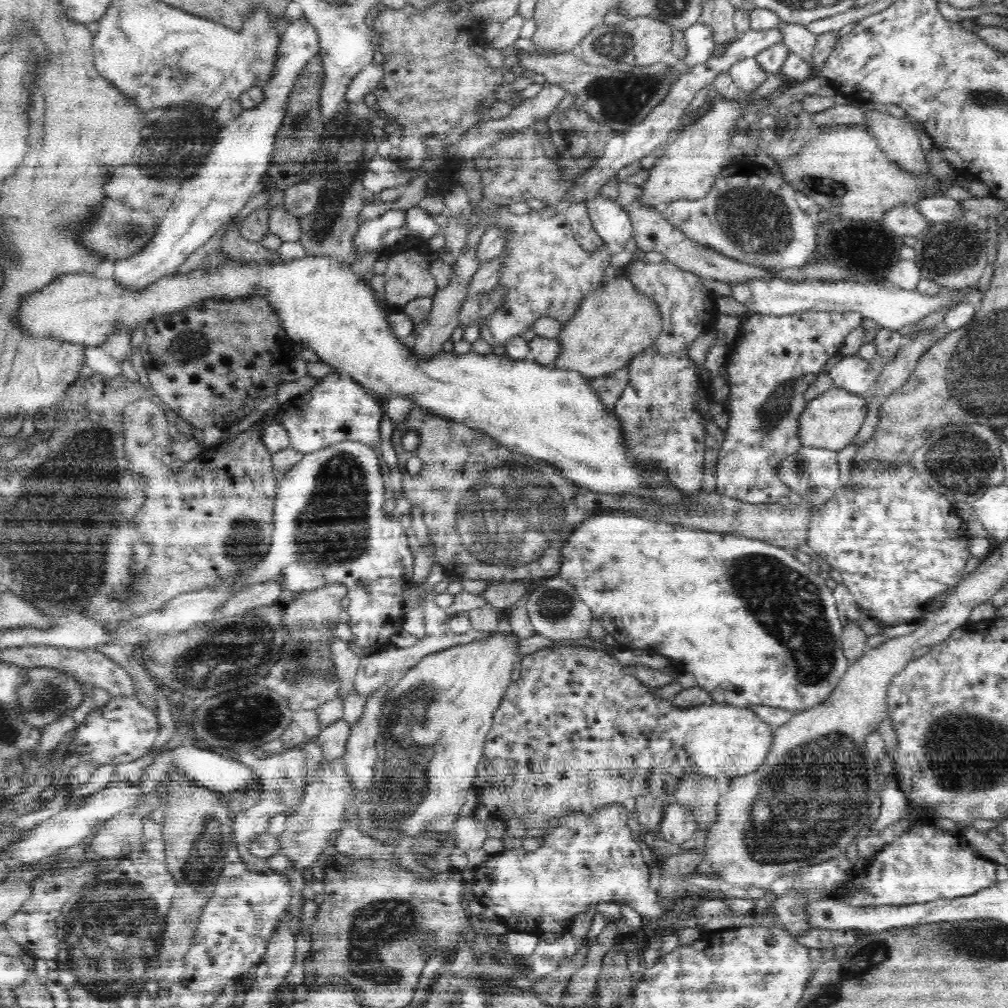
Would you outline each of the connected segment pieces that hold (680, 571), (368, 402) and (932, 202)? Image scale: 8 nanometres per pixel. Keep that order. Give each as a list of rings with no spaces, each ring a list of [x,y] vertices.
[[[600,512],[580,522],[580,526],[572,532],[568,542],[565,542],[561,556],[559,576],[576,590],[581,600],[591,609],[593,619],[603,624],[614,638],[617,647],[634,652],[646,652],[650,655],[662,654],[670,661],[679,662],[685,667],[685,672],[694,675],[698,687],[710,694],[717,704],[740,708],[766,705],[779,710],[789,710],[795,715],[827,700],[848,668],[848,659],[844,655],[841,641],[843,627],[839,620],[833,590],[826,586],[824,578],[820,578],[819,574],[814,574],[809,566],[796,560],[791,550],[773,546],[768,541],[744,538],[738,534],[691,529],[672,523],[654,522],[636,514]]]
[[[346,372],[322,377],[307,394],[289,405],[292,412],[282,413],[280,423],[288,431],[291,448],[308,454],[337,442],[362,442],[372,448],[380,444],[380,399],[369,393]]]
[[[934,195],[920,201],[916,206],[930,223],[953,222],[964,215],[962,201],[950,196]]]

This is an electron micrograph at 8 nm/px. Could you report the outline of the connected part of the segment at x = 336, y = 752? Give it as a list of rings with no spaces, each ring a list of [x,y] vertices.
[[[344,718],[321,728],[319,735],[315,739],[320,745],[320,749],[322,749],[322,761],[331,761],[338,757],[344,758],[345,744],[350,732],[350,723]]]

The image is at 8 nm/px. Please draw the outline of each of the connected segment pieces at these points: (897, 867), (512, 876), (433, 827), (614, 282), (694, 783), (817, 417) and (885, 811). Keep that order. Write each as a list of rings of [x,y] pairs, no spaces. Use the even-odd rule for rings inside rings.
[[[914,823],[905,834],[884,845],[868,860],[865,873],[854,877],[853,893],[836,897],[856,907],[901,907],[941,898],[955,899],[970,896],[996,883],[996,865],[974,853],[961,834],[949,834],[933,823],[926,826]]]
[[[612,803],[600,807],[591,815],[568,813],[561,823],[545,831],[543,843],[535,850],[525,852],[522,847],[487,855],[485,861],[475,868],[475,879],[471,890],[473,895],[494,910],[496,919],[509,931],[537,933],[562,933],[568,930],[576,914],[584,913],[589,905],[606,901],[619,902],[633,908],[646,922],[662,921],[662,914],[671,907],[658,902],[657,893],[648,885],[649,859],[647,850],[640,841],[634,840],[628,827],[630,813],[622,803]]]
[[[497,632],[484,640],[474,640],[468,644],[453,646],[452,648],[441,650],[432,654],[427,654],[421,658],[416,666],[409,668],[400,678],[396,680],[396,684],[392,686],[387,695],[387,702],[384,704],[384,710],[380,714],[380,732],[376,740],[377,759],[373,768],[375,772],[373,778],[373,799],[367,805],[358,806],[357,812],[358,824],[356,827],[359,831],[376,840],[380,840],[384,845],[390,842],[396,842],[401,835],[408,837],[416,837],[423,833],[434,835],[437,833],[448,833],[452,830],[454,821],[459,817],[458,812],[461,811],[462,805],[468,798],[472,798],[472,786],[477,775],[477,767],[479,760],[482,760],[483,750],[487,741],[487,734],[493,725],[493,716],[508,690],[508,686],[512,684],[510,675],[516,662],[521,663],[522,654],[517,651],[517,640],[514,634],[502,635]]]
[[[624,273],[604,282],[598,290],[587,294],[579,304],[573,317],[563,324],[557,341],[560,343],[560,356],[556,358],[555,367],[559,369],[572,369],[584,378],[591,380],[613,373],[630,362],[658,338],[661,333],[661,314],[657,304],[645,294],[638,292],[630,279]]]
[[[688,773],[679,778],[673,800],[692,809],[697,829],[704,829],[714,824],[721,796],[716,777]]]
[[[833,386],[820,396],[807,401],[806,408],[798,420],[798,439],[800,439],[803,447],[842,450],[852,443],[854,436],[862,428],[867,412],[868,407],[866,407],[864,395]]]
[[[893,773],[889,781],[882,786],[878,796],[881,798],[881,807],[879,816],[871,828],[874,831],[884,831],[885,828],[909,814],[908,799],[898,786],[896,774]]]

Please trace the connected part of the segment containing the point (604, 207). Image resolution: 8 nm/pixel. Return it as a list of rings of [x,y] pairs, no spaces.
[[[601,193],[584,204],[604,245],[616,254],[624,250],[626,241],[632,234],[631,219],[625,208],[613,199],[604,198]]]

